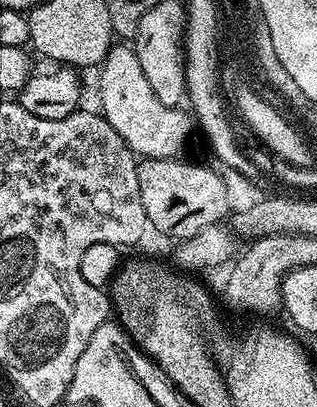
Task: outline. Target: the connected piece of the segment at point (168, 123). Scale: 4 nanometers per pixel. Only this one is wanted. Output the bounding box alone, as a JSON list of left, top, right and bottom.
[98,44,194,159]

